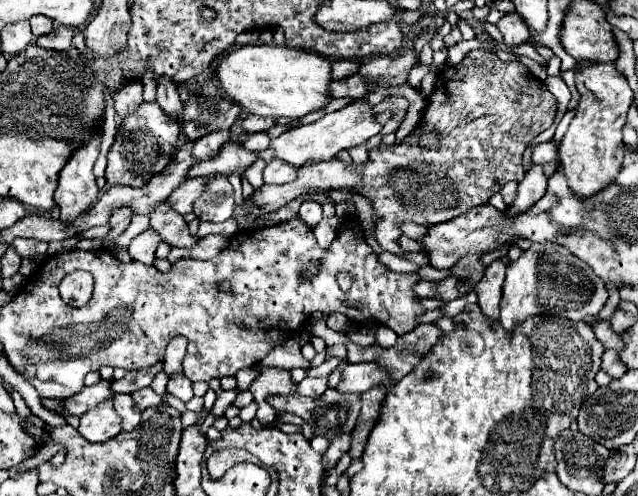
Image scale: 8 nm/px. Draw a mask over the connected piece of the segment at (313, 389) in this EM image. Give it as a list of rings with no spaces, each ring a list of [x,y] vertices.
[[[305,378],[303,382],[299,382],[299,394],[309,398],[319,398],[329,388],[327,384],[329,384],[329,378]]]

